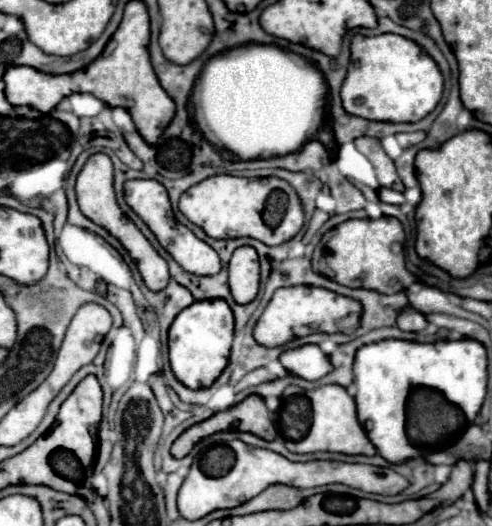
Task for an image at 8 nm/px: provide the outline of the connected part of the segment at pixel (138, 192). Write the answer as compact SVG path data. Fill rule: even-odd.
M133 179L125 183L125 201L127 205L141 217L141 221L153 231L157 241L165 251L173 255L173 259L193 275L217 275L221 271L221 261L219 255L203 241L199 241L187 227L179 225L171 213L171 203L167 197L167 191L161 183L153 179Z

